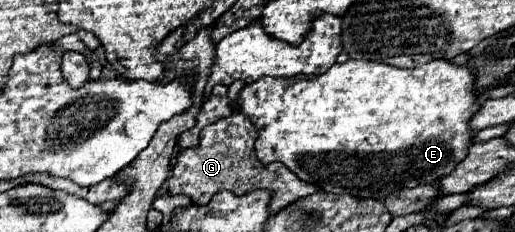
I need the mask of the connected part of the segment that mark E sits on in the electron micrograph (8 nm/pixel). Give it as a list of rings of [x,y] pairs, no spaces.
[[[348,60],[344,64],[334,64],[320,76],[264,76],[244,86],[238,96],[238,110],[250,116],[258,130],[254,148],[262,164],[282,162],[304,182],[332,194],[350,194],[360,200],[384,200],[404,188],[436,184],[466,158],[474,140],[468,120],[480,110],[474,82],[474,72],[470,68],[452,64],[450,60],[432,60],[416,68]]]

